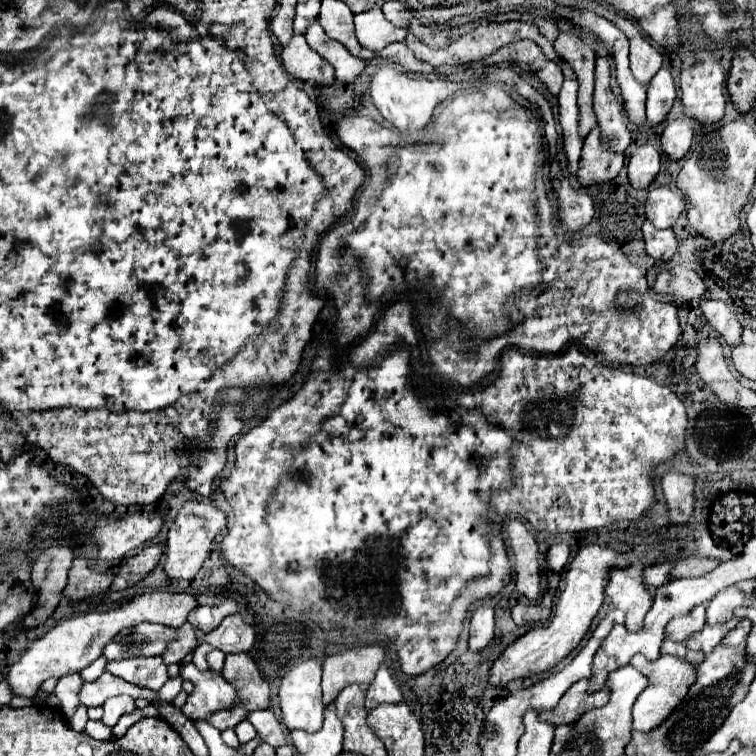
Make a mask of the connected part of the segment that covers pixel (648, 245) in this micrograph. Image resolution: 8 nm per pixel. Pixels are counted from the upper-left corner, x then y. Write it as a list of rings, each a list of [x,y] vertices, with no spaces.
[[[649,220],[643,224],[643,238],[645,238],[645,250],[655,260],[669,260],[677,250],[677,240],[671,228],[659,230]]]

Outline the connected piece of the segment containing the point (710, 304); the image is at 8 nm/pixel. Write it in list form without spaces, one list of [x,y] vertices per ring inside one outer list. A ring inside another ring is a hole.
[[[703,300],[701,308],[703,308],[707,322],[713,320],[711,322],[713,328],[723,336],[723,340],[727,344],[731,344],[731,334],[741,330],[741,324],[739,324],[735,312],[731,310],[731,306],[723,300]]]

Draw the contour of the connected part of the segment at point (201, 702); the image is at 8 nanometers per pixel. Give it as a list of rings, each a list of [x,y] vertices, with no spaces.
[[[193,664],[181,668],[183,680],[191,680],[195,690],[189,694],[181,712],[189,720],[207,720],[211,714],[229,710],[239,704],[239,696],[233,684],[221,678],[207,678],[207,672],[197,670]]]

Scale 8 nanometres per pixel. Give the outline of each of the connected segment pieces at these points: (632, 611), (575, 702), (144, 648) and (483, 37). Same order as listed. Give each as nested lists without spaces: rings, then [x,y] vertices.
[[[615,568],[611,572],[609,584],[605,586],[605,594],[613,600],[613,604],[617,608],[621,608],[627,614],[627,620],[625,620],[627,630],[635,632],[635,630],[643,628],[645,614],[649,612],[649,608],[653,604],[653,598],[645,590],[643,582],[627,576],[625,570]]]
[[[583,678],[579,682],[575,682],[559,700],[559,704],[549,710],[549,712],[541,712],[539,718],[543,718],[545,722],[551,724],[567,724],[573,722],[575,718],[579,718],[579,714],[585,714],[591,708],[599,708],[605,706],[609,702],[609,688],[603,688],[599,692],[589,692],[589,680]]]
[[[137,624],[133,632],[125,638],[113,638],[105,648],[103,656],[107,662],[125,660],[125,658],[147,658],[147,656],[163,656],[167,646],[177,640],[179,630],[163,624]]]
[[[509,20],[509,22],[485,22],[485,24],[479,24],[475,30],[471,30],[469,34],[465,34],[465,36],[453,40],[453,42],[451,42],[449,46],[445,46],[445,48],[429,48],[429,46],[425,46],[417,36],[413,36],[411,32],[407,34],[405,42],[407,42],[407,46],[415,52],[415,56],[417,56],[419,60],[425,60],[425,62],[429,62],[429,64],[433,64],[433,66],[439,66],[439,64],[465,64],[465,62],[481,60],[481,58],[493,54],[497,48],[501,48],[501,46],[505,46],[505,44],[509,44],[509,42],[515,42],[515,40],[523,40],[523,38],[531,38],[531,40],[535,40],[535,42],[541,46],[541,50],[545,52],[547,58],[551,58],[553,62],[559,62],[559,66],[561,66],[565,78],[575,78],[573,68],[571,68],[565,60],[561,60],[561,58],[557,56],[557,52],[553,50],[553,44],[539,32],[539,28],[537,28],[533,22],[521,22],[521,20]]]

